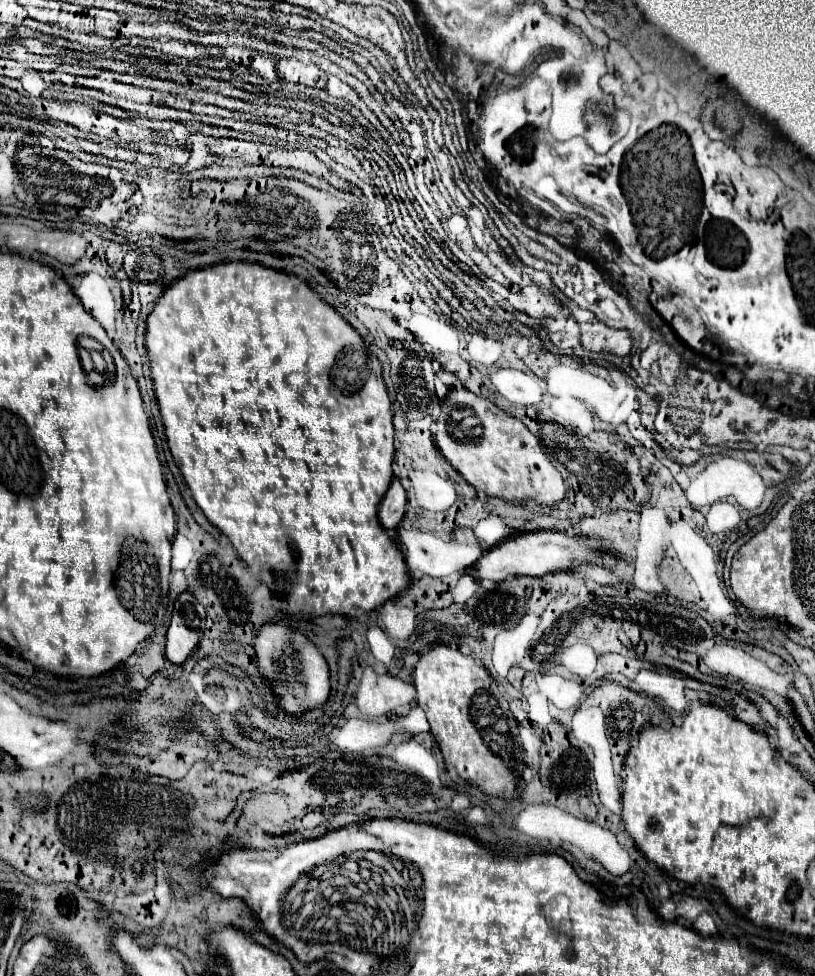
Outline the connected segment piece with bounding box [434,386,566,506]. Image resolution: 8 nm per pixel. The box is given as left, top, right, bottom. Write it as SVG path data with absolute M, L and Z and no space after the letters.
M464 386L452 388L440 406L442 406L442 410L438 416L438 430L434 436L436 446L440 448L442 456L452 464L452 468L458 470L460 476L470 486L484 492L486 496L496 496L510 504L526 504L532 500L542 506L554 506L558 502L562 502L562 498L566 494L566 486L564 486L560 472L546 458L536 436L520 420L504 414L490 400L472 394Z

